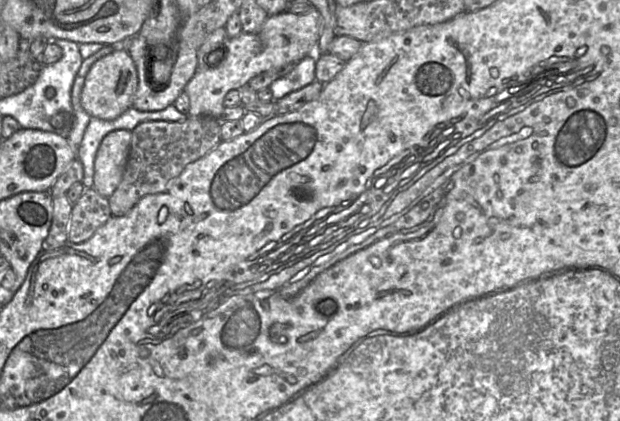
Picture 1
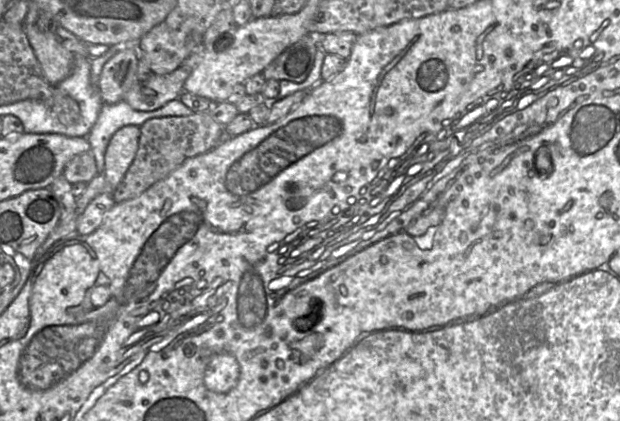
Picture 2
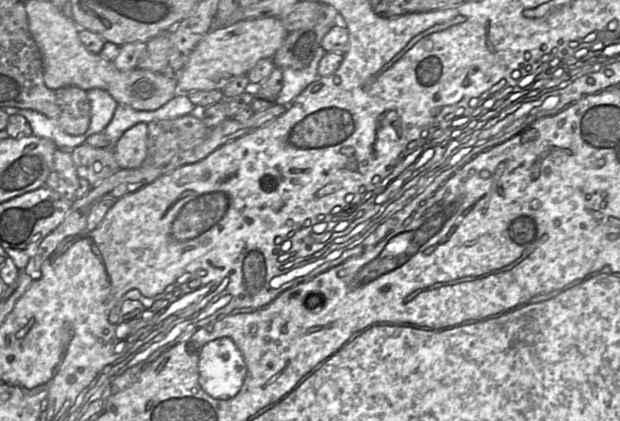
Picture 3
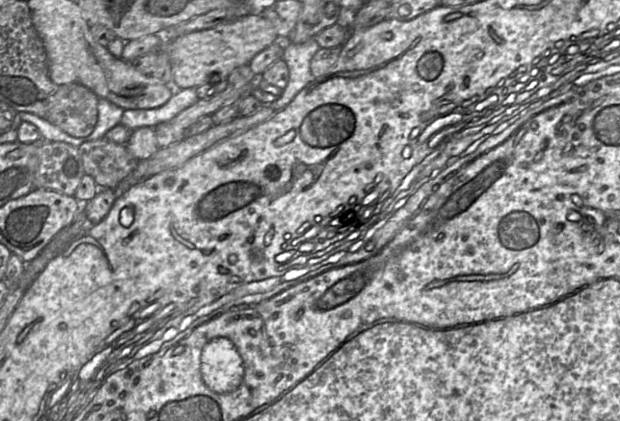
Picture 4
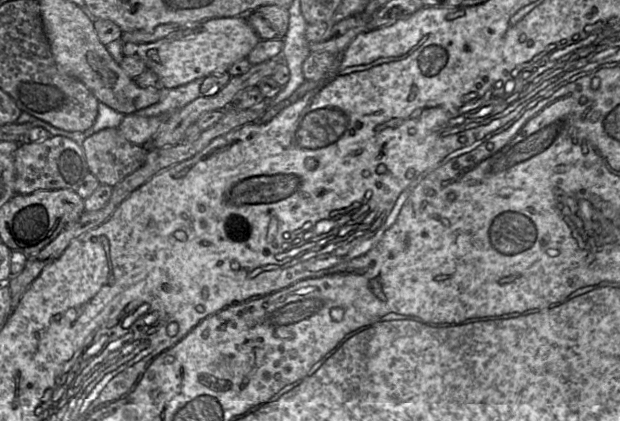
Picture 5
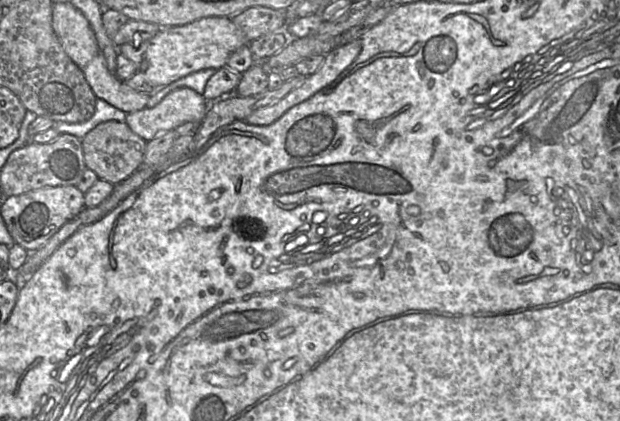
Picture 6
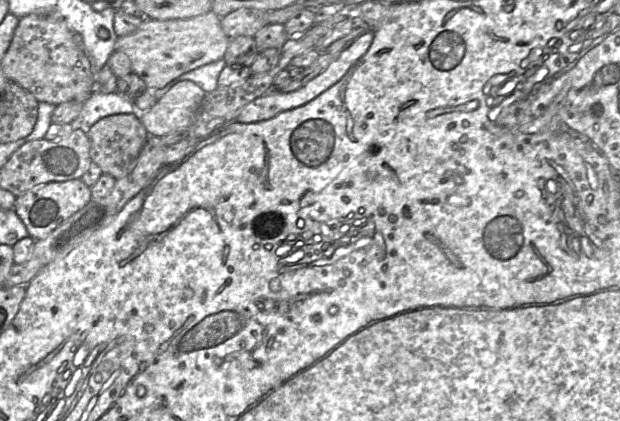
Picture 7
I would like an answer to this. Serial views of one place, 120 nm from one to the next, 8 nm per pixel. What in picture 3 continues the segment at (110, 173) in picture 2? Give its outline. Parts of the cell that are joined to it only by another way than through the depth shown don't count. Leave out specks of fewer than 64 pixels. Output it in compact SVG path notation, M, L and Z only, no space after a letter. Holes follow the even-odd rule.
M138 123L126 130L114 147L120 169L135 169L142 165L147 155L148 125Z

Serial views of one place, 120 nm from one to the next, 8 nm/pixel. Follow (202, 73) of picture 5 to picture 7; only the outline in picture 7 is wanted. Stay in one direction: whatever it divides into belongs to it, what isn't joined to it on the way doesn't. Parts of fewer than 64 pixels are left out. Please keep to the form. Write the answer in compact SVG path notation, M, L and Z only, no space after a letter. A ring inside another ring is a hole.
M212 12L190 18L167 20L145 17L135 32L117 37L114 48L115 51L121 51L128 56L131 61L132 73L138 75L145 82L147 89L161 89L180 75L224 57L230 38L223 32L220 18Z

